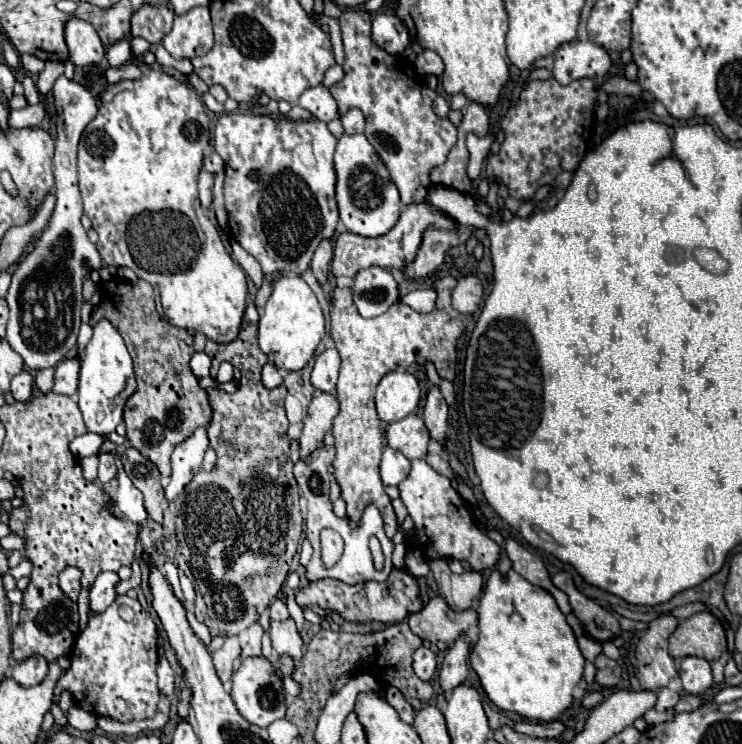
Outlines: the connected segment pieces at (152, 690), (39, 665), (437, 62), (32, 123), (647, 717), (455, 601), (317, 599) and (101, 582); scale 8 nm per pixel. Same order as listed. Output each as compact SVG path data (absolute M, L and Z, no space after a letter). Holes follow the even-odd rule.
M119 596L103 614L89 612L87 628L79 634L71 654L71 668L59 678L55 686L55 702L63 690L73 694L73 700L83 710L109 716L119 722L145 720L155 716L159 702L157 688L157 626L153 618L143 610L139 600ZM127 604L133 608L135 618L131 622L121 620L119 606Z
M29 656L27 660L15 664L15 668L11 670L11 676L21 686L35 686L43 682L47 672L49 672L49 662L43 660L43 656Z
M423 50L421 54L417 54L415 68L417 68L417 72L421 76L427 76L427 74L441 76L443 74L443 62L441 62L441 58L433 50Z
M39 102L35 106L27 106L21 110L9 110L9 128L35 128L41 124L45 116L45 104Z
M651 708L651 710L647 710L645 714L643 714L643 720L649 724L649 726L653 726L653 724L661 724L661 722L667 722L667 720L671 720L673 718L673 710L669 710L669 712L657 712L655 708Z
M431 560L429 562L431 572L435 576L435 582L439 586L441 598L453 608L453 610L465 610L473 604L473 600L481 594L483 576L479 572L463 572L453 574L445 560Z
M393 570L385 582L363 582L355 586L347 586L333 578L317 580L295 594L299 606L311 606L313 602L325 610L339 612L349 622L403 622L407 614L421 610L419 588L415 576L407 570Z
M101 572L91 588L91 604L93 612L103 612L115 598L115 586L119 584L119 576L115 572Z

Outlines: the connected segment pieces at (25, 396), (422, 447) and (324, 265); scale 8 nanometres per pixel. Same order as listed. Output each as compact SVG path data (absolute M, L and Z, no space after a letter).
M21 372L11 380L11 394L15 396L15 400L27 402L31 398L31 390L33 390L33 376L29 372Z
M411 414L399 422L389 424L385 438L391 448L403 452L409 460L423 458L427 454L429 432L417 414Z
M323 240L319 244L319 248L315 250L313 260L311 260L311 270L313 270L313 274L315 274L315 278L317 278L319 284L325 284L327 282L331 258L333 258L333 246L331 246L329 240Z

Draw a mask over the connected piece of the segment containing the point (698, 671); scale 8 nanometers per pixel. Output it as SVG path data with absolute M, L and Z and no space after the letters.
M687 656L681 660L679 676L683 680L685 692L689 694L703 694L713 684L709 662L703 658L695 658L695 656Z

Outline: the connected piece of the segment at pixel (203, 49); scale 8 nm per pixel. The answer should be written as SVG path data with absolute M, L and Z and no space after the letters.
M195 6L187 14L175 16L173 30L161 40L165 50L175 58L203 56L213 46L213 26L207 6Z

